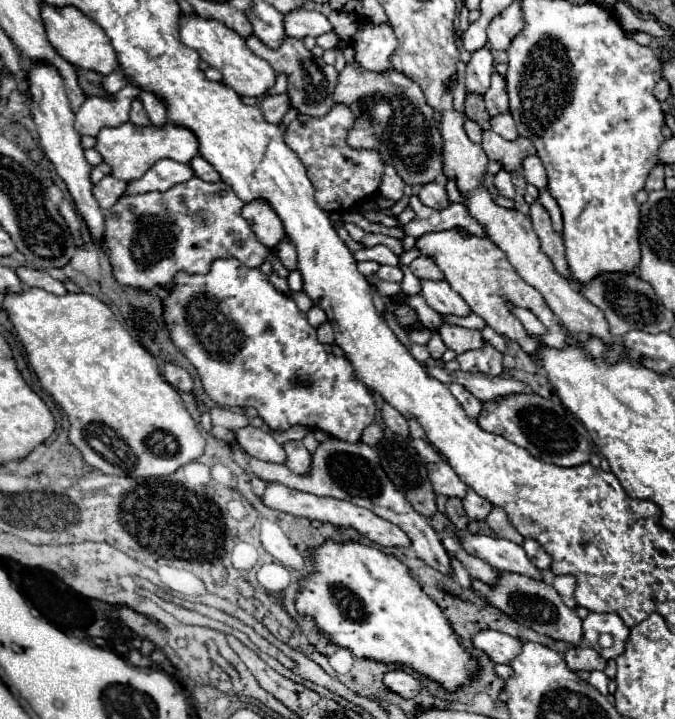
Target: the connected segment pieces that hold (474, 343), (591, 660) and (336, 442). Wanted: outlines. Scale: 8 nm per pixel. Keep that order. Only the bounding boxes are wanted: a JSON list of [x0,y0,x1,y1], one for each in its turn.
[[437,322,485,354],[563,646,607,672],[233,438,451,574]]

